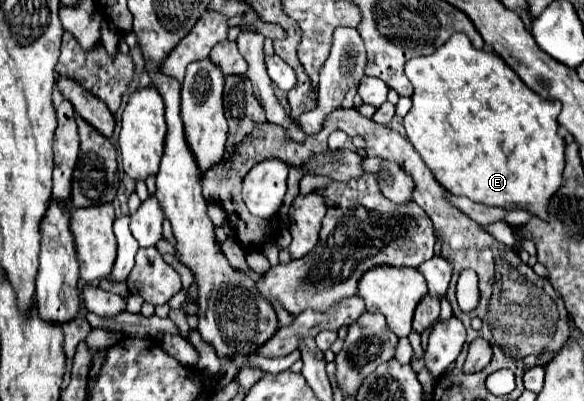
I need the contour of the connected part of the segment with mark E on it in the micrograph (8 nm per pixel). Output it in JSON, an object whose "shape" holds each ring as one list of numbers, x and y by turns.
{"shape":[[464,32,454,34,434,54,430,54,430,56,418,56,418,58,408,60,408,64,406,64,406,76,408,76,408,80,414,86,414,94,412,94,412,108,404,116,402,124,406,128,406,138,416,148,416,152,424,160,424,164,432,170,434,178,450,194,454,194,454,196,468,196,470,200,476,200,476,202,482,202,482,204,490,204,490,206,504,206,504,208,518,206,518,208,526,208,532,214,536,214,536,216,540,216,540,218,546,220,548,200,562,186,562,170,564,170,564,140,558,136,558,122,556,122,556,116,560,114,560,108,562,108,560,100,542,98,536,92,532,92,516,74,512,74,512,70,504,64,504,60,500,60,490,50,478,50,478,48,474,48,472,42,468,42,468,36,464,36]]}

